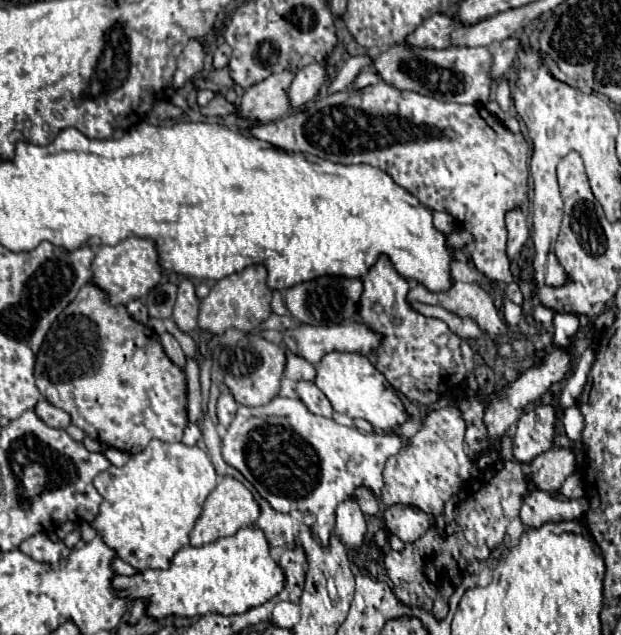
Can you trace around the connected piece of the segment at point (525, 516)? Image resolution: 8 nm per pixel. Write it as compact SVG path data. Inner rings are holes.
M531 489L523 497L521 521L525 527L537 527L545 521L565 521L569 517L581 517L587 511L587 497L581 499L555 499L547 491Z

